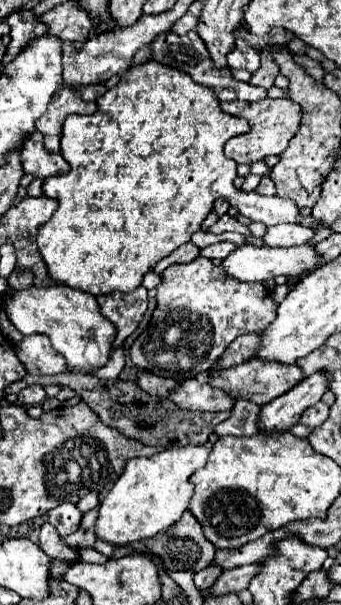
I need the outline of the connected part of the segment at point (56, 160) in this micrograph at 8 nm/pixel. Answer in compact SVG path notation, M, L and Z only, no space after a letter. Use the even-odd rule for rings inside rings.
M34 131L30 135L30 139L24 143L20 157L22 157L24 173L38 177L38 179L46 179L52 175L64 175L70 171L68 163L64 161L64 157L60 153L46 151L42 133L38 133L38 131Z

